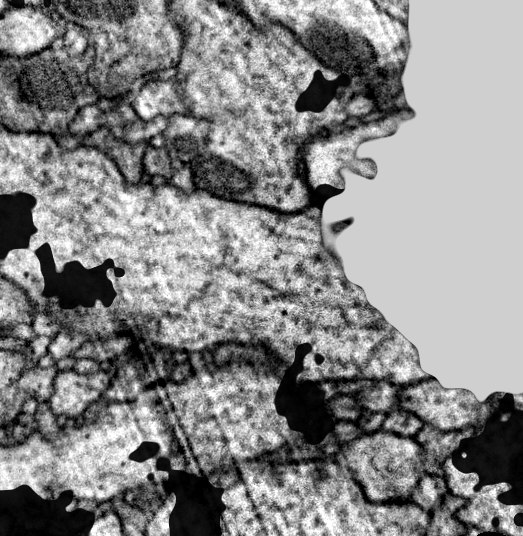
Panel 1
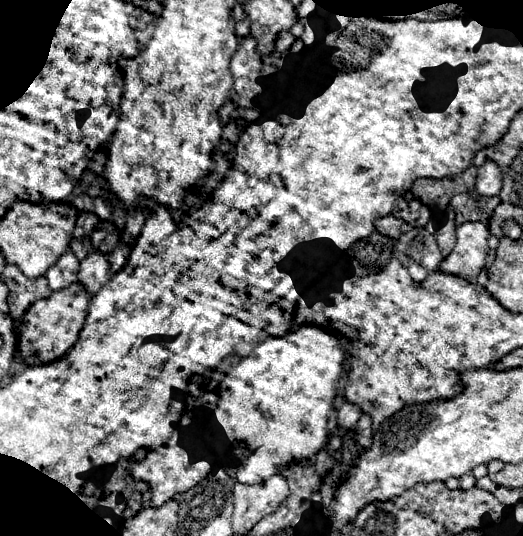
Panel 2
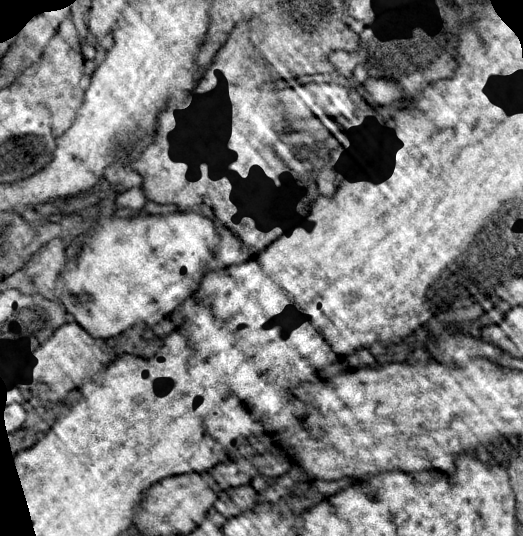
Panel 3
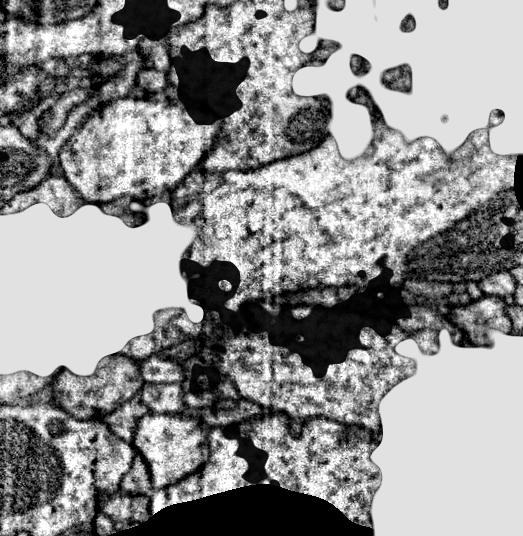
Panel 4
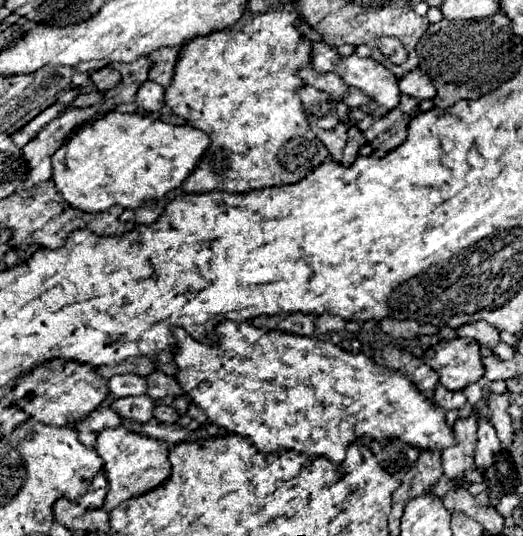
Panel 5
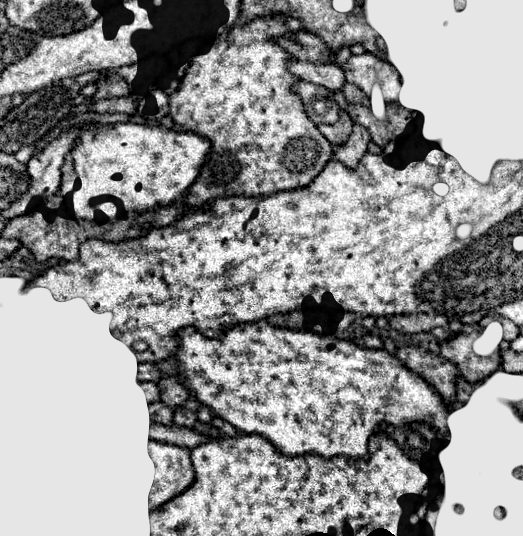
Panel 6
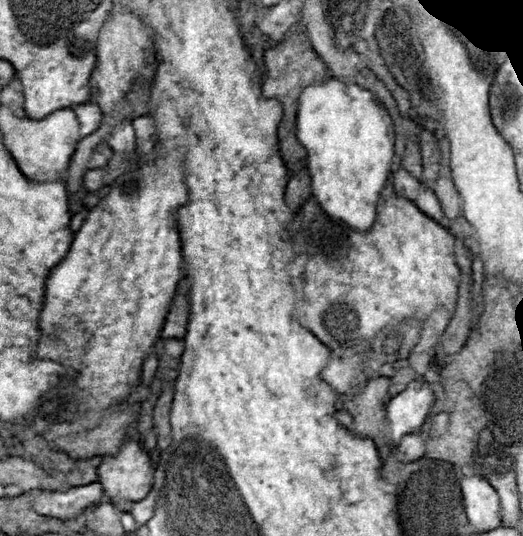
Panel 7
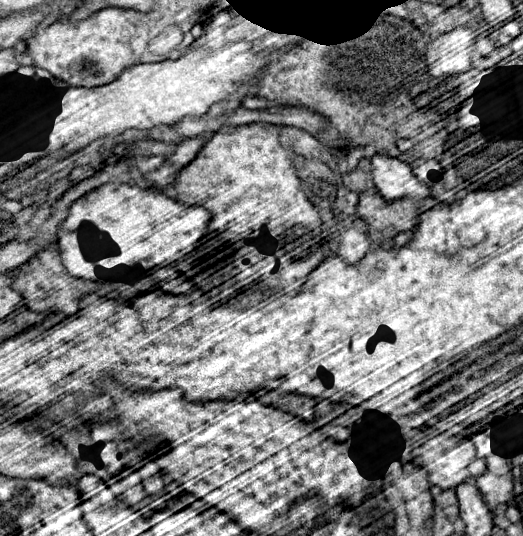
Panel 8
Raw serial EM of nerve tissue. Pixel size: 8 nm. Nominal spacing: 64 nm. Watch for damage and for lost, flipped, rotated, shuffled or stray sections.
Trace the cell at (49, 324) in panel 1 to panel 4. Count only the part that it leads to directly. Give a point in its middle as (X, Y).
(520, 274)

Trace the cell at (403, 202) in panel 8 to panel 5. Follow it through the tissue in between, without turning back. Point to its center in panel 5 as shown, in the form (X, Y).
(385, 133)

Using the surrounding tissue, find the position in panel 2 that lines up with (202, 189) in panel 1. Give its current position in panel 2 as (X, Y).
(368, 235)

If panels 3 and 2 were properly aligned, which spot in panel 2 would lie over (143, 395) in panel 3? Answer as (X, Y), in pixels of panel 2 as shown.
(152, 379)

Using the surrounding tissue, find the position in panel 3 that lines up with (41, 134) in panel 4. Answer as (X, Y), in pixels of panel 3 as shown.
(40, 288)

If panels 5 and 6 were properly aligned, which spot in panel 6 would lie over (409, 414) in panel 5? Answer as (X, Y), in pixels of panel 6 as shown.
(430, 408)

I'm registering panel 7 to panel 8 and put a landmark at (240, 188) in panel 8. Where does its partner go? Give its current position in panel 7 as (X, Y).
(392, 258)

